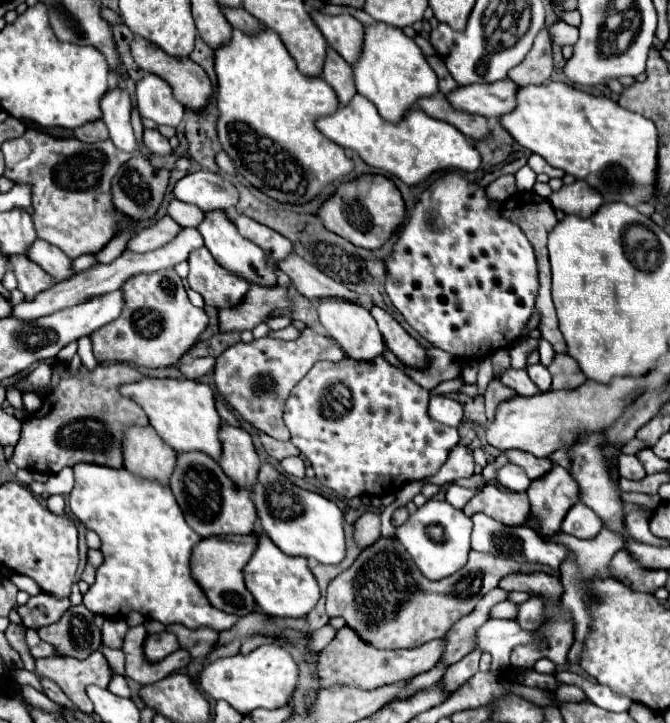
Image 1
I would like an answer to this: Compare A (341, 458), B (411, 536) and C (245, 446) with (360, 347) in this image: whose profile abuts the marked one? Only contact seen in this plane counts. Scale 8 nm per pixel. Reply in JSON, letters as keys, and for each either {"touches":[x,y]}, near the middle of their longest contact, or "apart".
{"A":{"touches":[362,362]},"B":"apart","C":"apart"}

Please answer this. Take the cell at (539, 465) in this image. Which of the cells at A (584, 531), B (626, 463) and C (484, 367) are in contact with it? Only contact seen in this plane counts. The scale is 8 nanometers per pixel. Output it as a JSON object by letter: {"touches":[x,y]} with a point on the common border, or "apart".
{"A":"apart","B":"apart","C":"apart"}

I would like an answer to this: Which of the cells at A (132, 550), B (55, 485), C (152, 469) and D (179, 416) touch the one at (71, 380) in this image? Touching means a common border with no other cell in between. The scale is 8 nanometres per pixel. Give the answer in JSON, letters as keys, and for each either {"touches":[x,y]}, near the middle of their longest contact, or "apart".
{"A":{"touches":[98,463]},"B":{"touches":[61,470]},"C":{"touches":[123,438]},"D":{"touches":[133,399]}}

